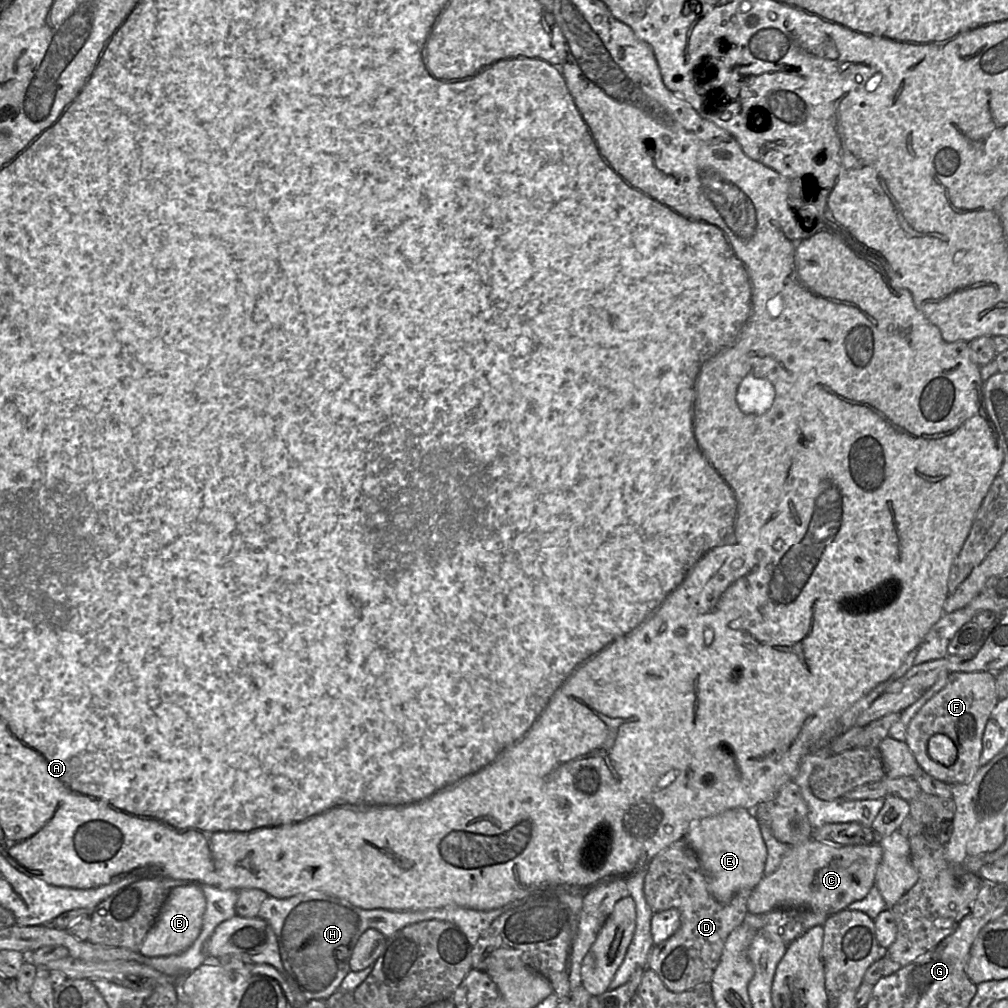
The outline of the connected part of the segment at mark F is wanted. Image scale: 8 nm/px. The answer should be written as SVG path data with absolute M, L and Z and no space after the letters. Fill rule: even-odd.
M955 672L949 675L945 687L928 700L909 722L905 743L908 745L919 766L930 776L948 785L970 782L980 769L982 738L990 714L999 702L996 689L996 673ZM936 734L948 736L957 749L957 759L951 766L945 766L931 758L928 752L929 740Z

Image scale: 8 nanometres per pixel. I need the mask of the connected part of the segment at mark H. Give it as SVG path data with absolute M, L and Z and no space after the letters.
M308 892L286 899L268 896L260 906L258 916L272 927L279 946L286 975L305 999L327 1001L337 992L351 971L350 959L354 948L365 931L375 929L387 939L400 929L426 920L440 920L456 925L466 936L470 946L475 946L480 936L499 916L524 904L526 900L509 903L503 907L479 911L448 906L424 911L366 910L348 901L321 892Z

